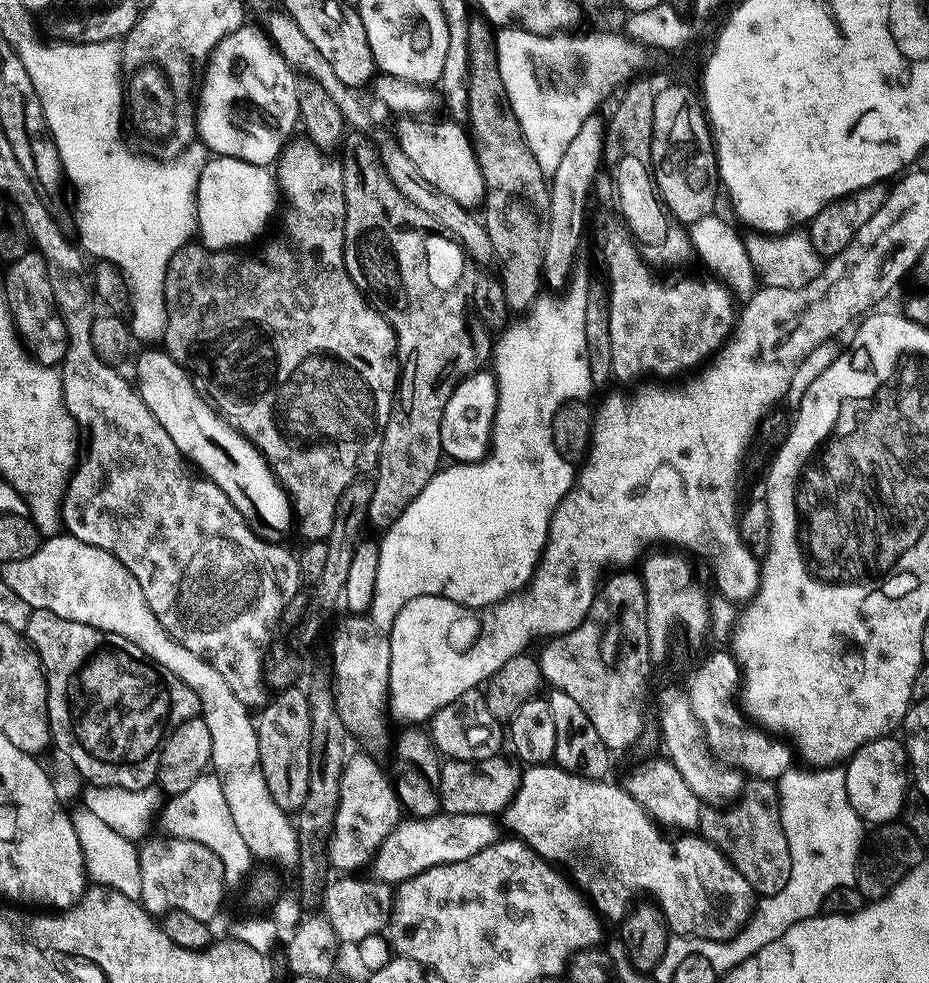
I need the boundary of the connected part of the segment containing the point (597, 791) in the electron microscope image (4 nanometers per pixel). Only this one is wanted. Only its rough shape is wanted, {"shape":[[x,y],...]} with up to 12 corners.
{"shape":[[523,769],[513,837],[624,919],[729,940],[758,903],[699,834],[672,845],[607,779]]}

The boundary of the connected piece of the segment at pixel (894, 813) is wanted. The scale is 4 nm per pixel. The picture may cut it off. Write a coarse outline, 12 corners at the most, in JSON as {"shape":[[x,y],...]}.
{"shape":[[868,740],[846,761],[850,806],[868,826],[903,813],[908,749]]}

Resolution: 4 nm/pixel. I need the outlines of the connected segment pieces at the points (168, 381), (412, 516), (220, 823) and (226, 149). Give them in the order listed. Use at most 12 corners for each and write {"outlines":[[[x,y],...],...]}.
{"outlines":[[[168,352],[136,360],[136,391],[260,534],[294,528],[272,465]],[[588,260],[496,344],[492,443],[379,541],[370,618],[497,604],[536,573],[588,400]],[[205,774],[163,805],[163,831],[202,842],[225,877],[254,857],[220,777]],[[263,27],[221,37],[198,84],[216,156],[275,165],[297,73]]]}

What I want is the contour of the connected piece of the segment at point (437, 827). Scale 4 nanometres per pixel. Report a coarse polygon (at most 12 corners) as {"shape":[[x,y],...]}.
{"shape":[[496,816],[401,819],[370,864],[398,886],[501,839]]}

